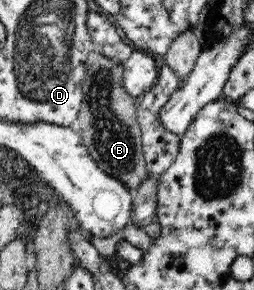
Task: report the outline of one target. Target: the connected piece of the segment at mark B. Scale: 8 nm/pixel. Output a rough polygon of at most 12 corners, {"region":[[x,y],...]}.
{"region":[[94,50],[77,113],[101,170],[134,193],[148,176],[122,64]]}

